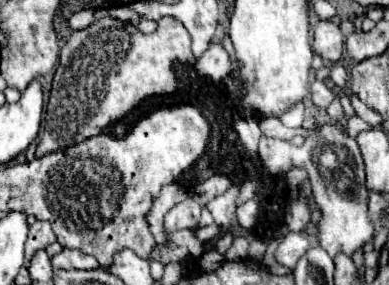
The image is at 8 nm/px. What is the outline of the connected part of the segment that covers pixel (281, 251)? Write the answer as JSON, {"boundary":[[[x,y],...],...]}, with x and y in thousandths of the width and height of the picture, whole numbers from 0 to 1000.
{"boundary":[[[735,818],[730,846],[710,874],[710,916],[740,944],[756,944],[766,909],[792,881],[797,846],[781,818]]]}

